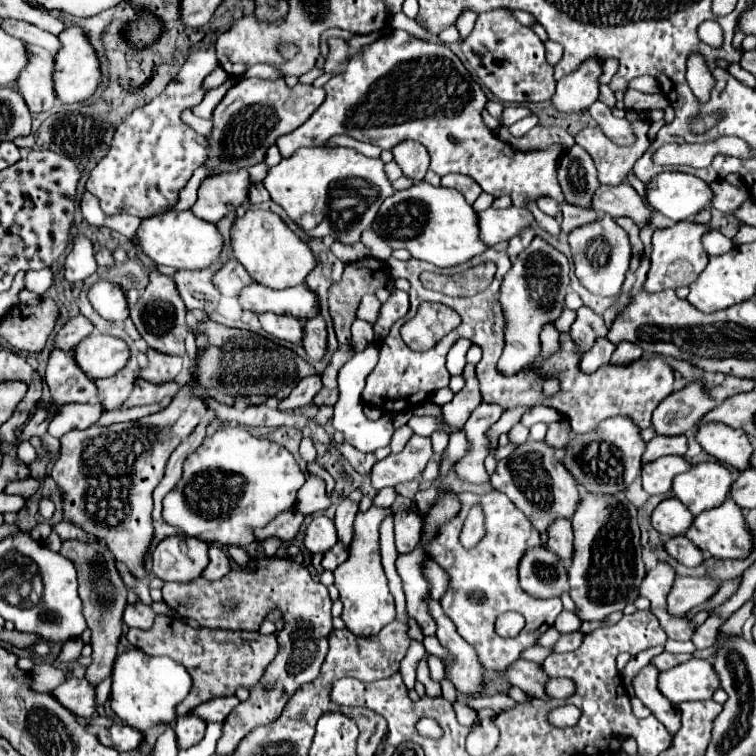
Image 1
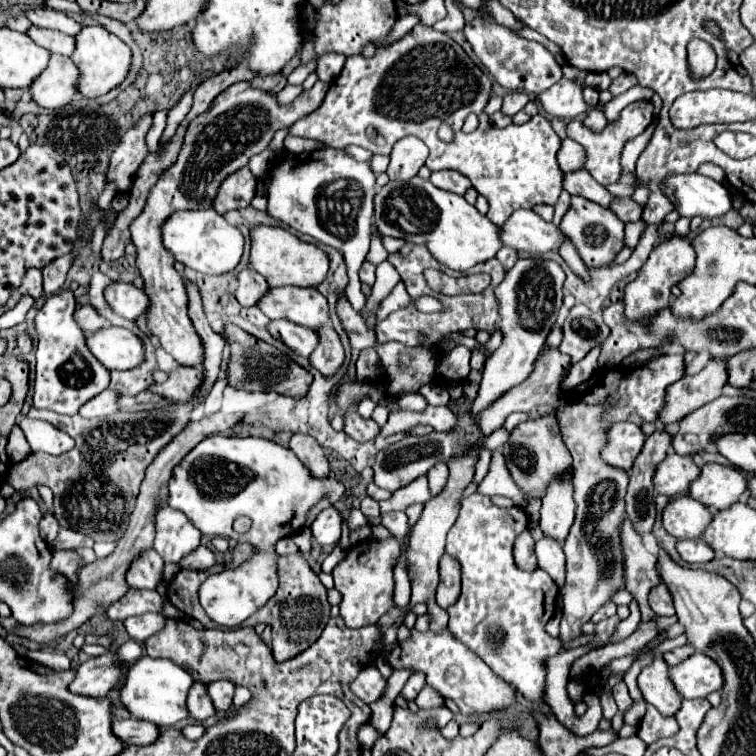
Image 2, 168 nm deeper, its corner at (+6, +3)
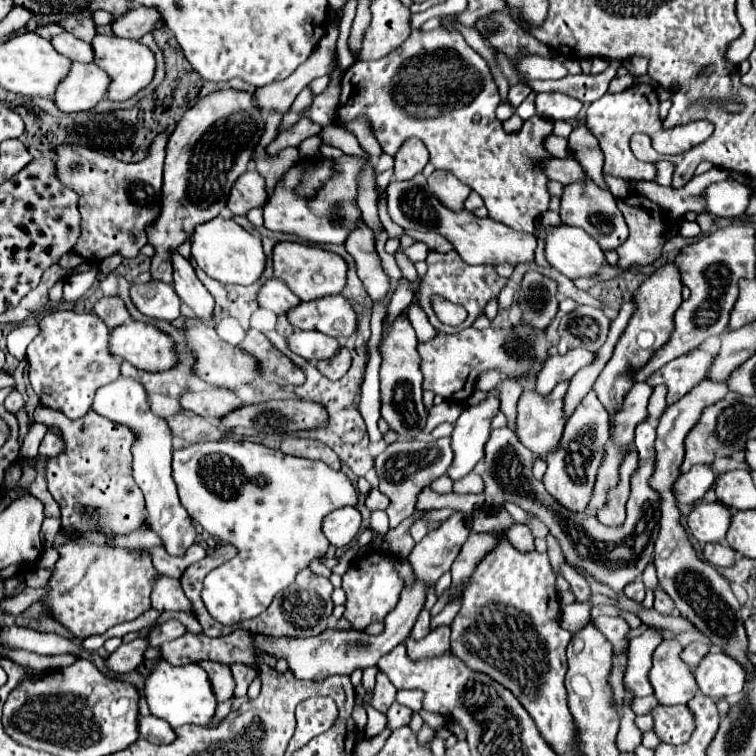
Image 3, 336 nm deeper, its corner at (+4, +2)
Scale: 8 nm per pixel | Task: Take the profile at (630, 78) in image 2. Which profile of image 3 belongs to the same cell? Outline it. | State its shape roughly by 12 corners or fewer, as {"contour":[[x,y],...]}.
{"contour":[[643,57],[625,62],[625,67],[634,77],[648,71],[648,60]]}

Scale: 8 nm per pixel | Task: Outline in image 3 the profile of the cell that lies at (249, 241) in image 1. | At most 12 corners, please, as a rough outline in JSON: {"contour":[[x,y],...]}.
{"contour":[[282,241],[274,275],[302,301],[338,295],[346,261],[320,247]]}

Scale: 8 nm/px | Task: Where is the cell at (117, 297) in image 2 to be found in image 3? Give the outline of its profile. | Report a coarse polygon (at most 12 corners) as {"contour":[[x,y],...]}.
{"contour":[[170,283],[132,285],[136,307],[148,317],[174,321],[182,299]]}

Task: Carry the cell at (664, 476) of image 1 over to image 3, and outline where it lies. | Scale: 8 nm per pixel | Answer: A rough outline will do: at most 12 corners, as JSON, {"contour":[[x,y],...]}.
{"contour":[[694,465],[674,485],[678,503],[704,499],[714,485],[710,465]]}

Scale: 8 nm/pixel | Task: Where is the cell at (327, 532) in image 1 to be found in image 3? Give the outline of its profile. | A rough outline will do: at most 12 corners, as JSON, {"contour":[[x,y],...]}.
{"contour":[[354,506],[326,515],[322,531],[332,547],[354,541],[362,515]]}

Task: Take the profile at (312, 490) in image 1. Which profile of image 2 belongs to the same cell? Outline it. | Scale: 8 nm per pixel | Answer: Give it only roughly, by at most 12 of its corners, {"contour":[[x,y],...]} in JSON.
{"contour":[[294,434],[290,450],[314,478],[328,476],[328,458],[312,436]]}

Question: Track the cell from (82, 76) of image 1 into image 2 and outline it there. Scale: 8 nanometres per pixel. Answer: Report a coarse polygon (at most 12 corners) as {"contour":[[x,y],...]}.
{"contour":[[98,24],[82,26],[70,58],[76,90],[98,98],[126,78],[132,56]]}

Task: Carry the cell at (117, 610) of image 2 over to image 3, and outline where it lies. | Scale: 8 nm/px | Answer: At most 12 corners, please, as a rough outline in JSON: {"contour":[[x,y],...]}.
{"contour":[[104,531],[60,545],[38,599],[76,639],[150,609],[150,553]]}

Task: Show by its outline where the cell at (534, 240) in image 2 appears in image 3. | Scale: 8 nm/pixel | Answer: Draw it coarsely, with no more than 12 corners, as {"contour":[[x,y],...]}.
{"contour":[[578,227],[546,233],[546,259],[568,279],[596,277],[606,257]]}

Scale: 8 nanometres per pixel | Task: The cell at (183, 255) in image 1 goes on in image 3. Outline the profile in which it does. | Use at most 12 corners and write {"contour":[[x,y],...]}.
{"contour":[[232,219],[198,225],[192,257],[216,281],[256,283],[262,239]]}

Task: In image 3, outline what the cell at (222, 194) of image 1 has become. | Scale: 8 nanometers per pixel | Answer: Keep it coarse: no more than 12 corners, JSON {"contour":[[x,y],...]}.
{"contour":[[248,169],[234,183],[228,209],[246,215],[268,201],[266,181]]}

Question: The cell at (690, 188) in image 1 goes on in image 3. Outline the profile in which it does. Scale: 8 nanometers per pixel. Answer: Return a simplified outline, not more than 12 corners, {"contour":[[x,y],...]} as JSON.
{"contour":[[720,181],[706,189],[708,213],[746,213],[754,187]]}

